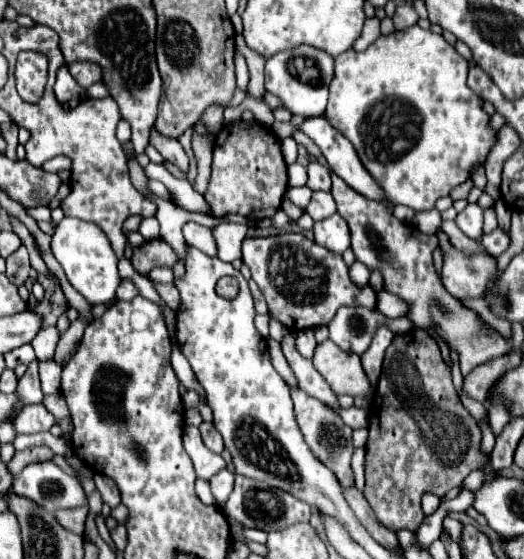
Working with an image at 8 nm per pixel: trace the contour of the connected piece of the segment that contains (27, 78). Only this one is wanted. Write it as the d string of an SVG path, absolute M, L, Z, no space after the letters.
M23 51L16 61L16 89L21 98L29 103L37 103L47 82L48 58L40 52Z

